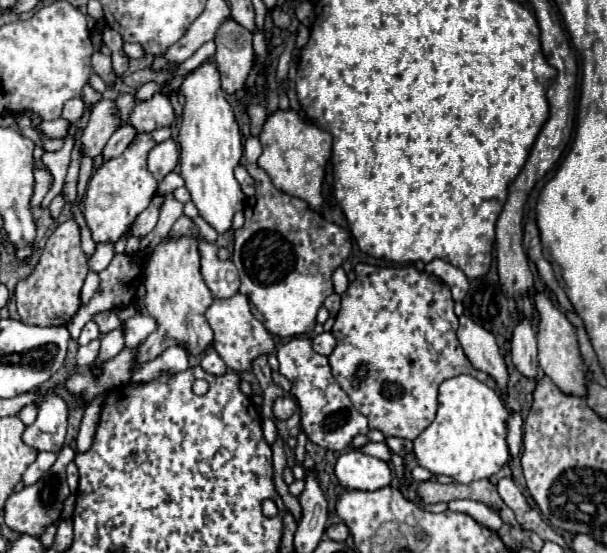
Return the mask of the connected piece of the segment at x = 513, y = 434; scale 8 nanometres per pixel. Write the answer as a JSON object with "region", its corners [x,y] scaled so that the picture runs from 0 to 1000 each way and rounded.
{"region":[[[843,743],[837,761],[837,812],[840,812],[840,826],[843,830],[857,830],[857,819],[860,819],[860,797],[863,797],[863,758],[857,747]]]}

